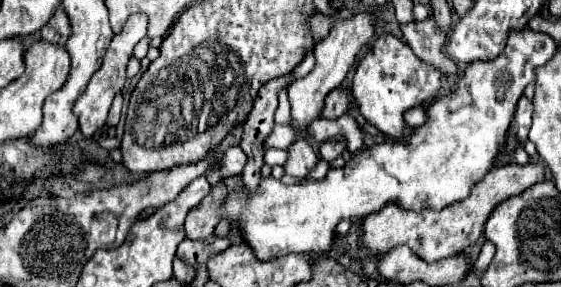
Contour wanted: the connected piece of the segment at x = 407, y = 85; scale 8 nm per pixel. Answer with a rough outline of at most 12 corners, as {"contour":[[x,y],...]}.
{"contour":[[394,35],[360,59],[352,95],[392,139],[438,97],[440,73]]}

